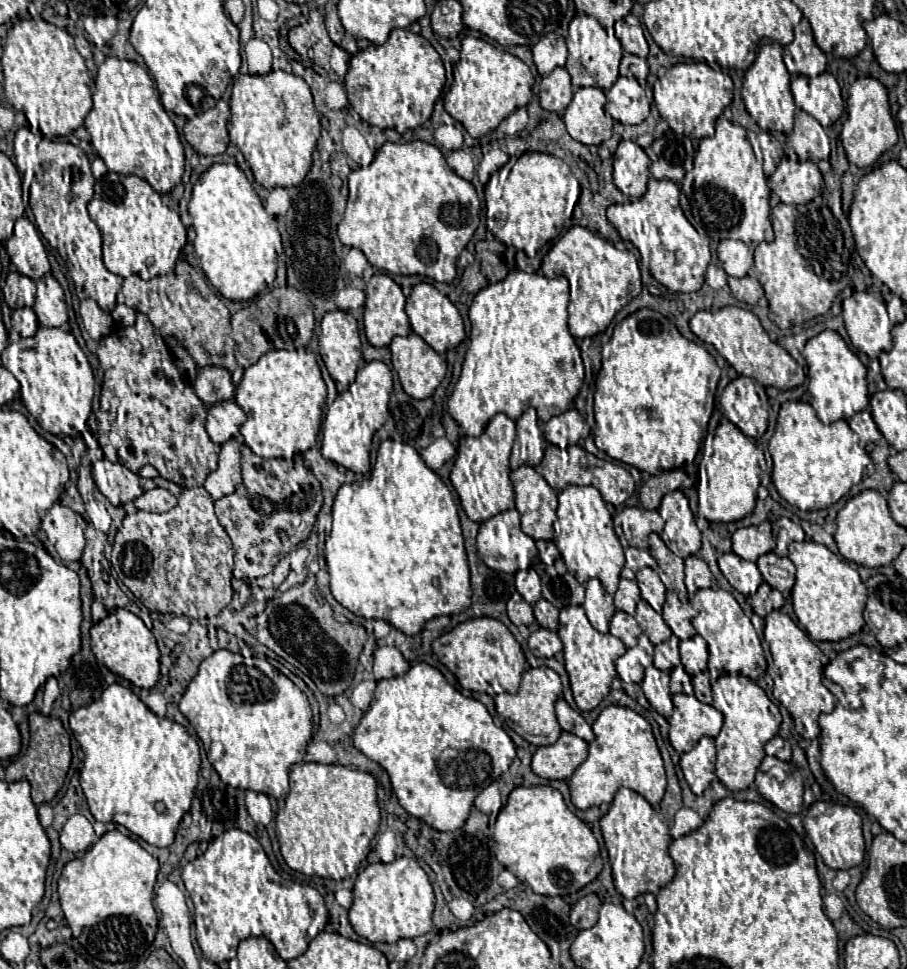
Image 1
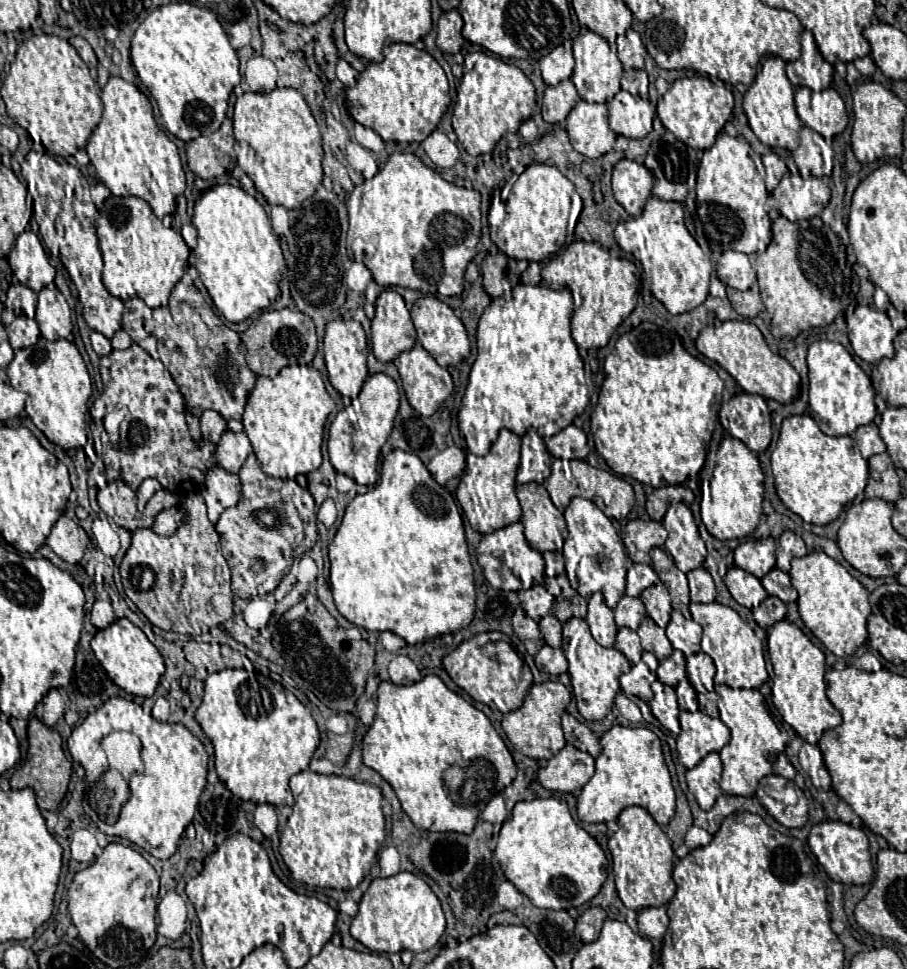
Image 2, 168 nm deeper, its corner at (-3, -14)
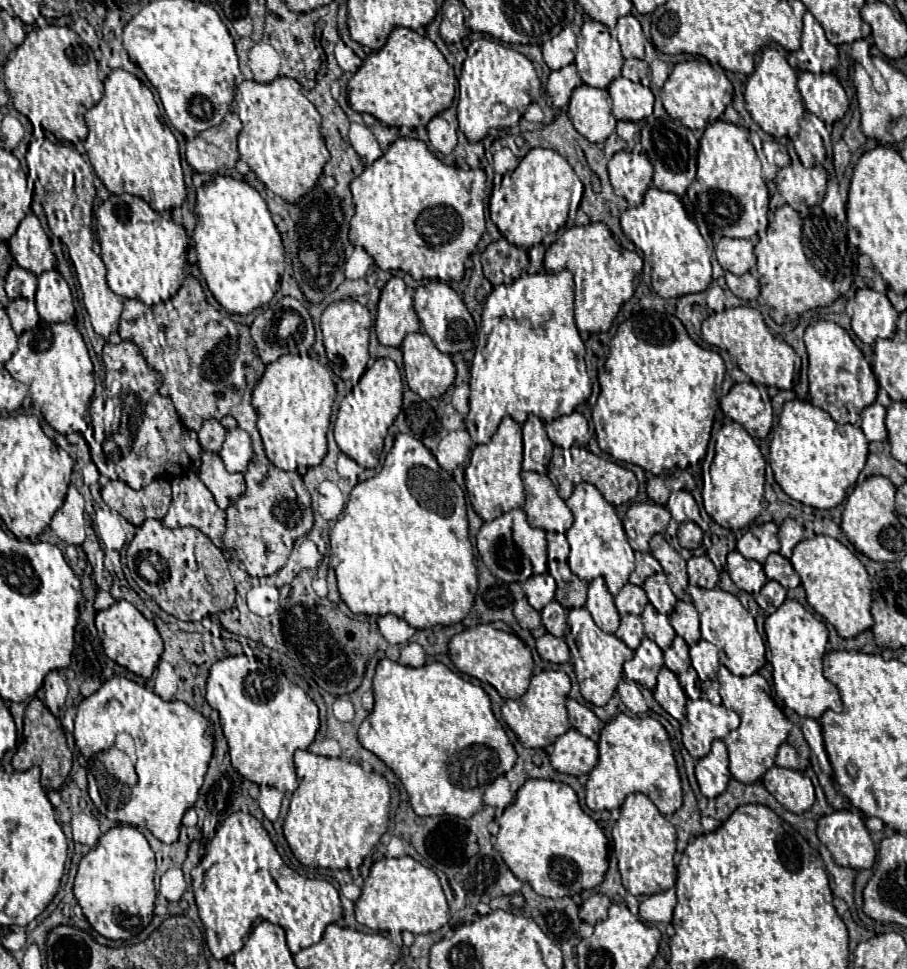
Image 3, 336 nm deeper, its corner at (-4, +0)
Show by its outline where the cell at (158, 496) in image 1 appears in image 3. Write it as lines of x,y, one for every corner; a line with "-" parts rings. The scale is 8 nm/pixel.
186,473
182,476
174,477
171,481
172,487
172,503
170,509
166,513
166,517
162,519
162,523
171,529
180,527
198,527
202,533
206,533
220,549
222,549
222,531
224,531
224,523
226,523
226,513
214,503
212,493
206,489
195,473

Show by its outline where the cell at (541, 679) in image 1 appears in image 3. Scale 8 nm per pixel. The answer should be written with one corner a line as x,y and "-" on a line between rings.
542,671
530,679
528,691
518,699
508,699
502,705
502,717
526,747
548,747
570,729
564,701
570,693
570,677
564,671

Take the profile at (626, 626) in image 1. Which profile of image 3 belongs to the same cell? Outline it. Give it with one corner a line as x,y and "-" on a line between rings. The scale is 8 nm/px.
624,615
620,621
620,627
614,635
618,639
622,639
630,649
638,649
640,641
646,637
642,617
640,615

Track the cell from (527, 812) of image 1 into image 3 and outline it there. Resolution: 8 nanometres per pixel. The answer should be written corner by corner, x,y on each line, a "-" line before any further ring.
528,779
516,793
512,805
508,805
498,821
500,831
494,841
494,849
502,855
508,869
524,883
544,897
566,897
576,895
584,889
592,889
602,883
604,873
608,869
608,839
598,823
588,817
574,793
574,789
566,783
544,781
544,779

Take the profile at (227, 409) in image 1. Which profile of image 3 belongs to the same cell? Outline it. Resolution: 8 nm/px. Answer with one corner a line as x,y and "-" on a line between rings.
240,427
228,429
224,445
220,449
220,457
222,457
222,461
224,461
228,471
244,473
248,463
250,463
250,459
252,459
250,435

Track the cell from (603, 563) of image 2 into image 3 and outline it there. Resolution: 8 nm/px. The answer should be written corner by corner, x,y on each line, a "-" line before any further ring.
580,483
576,485
572,497
566,501
574,515
572,527
566,531
566,539
570,543
570,557
568,565
574,575
578,575
582,581
592,581
596,577
604,577
608,591
612,595
618,595
618,591
628,583
630,573
634,571
634,551
628,545
626,531
622,527
622,521
618,519
614,507
604,501
602,493
590,485

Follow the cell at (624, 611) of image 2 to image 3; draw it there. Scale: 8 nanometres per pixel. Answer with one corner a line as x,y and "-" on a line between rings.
626,583
622,587
622,591
616,595
616,609
620,615
626,615
626,613
640,615
644,611
646,603
648,603
648,597
646,597
644,589
638,585
632,585
632,583

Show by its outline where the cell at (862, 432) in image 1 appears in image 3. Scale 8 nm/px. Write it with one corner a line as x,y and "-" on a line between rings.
874,403
862,411
860,427
868,441
886,441
888,431
884,425
884,415
886,415
886,409
880,403

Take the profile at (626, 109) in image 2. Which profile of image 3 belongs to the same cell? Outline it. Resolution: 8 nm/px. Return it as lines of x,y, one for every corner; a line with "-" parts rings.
618,77
608,85
608,93
614,103
612,113
616,119
638,123
652,115
654,95
642,83
632,83
624,77

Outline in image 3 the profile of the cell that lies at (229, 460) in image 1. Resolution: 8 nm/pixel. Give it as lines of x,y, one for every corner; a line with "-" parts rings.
202,449
202,465
198,477
210,489
220,509
228,507
230,497
238,497
244,493
244,475
226,471
222,459
206,449

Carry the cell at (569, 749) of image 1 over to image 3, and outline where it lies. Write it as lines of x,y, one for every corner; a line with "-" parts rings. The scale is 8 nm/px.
570,729
556,739
550,755
550,765
574,777
588,775
598,763
598,747
592,739
580,735
576,729

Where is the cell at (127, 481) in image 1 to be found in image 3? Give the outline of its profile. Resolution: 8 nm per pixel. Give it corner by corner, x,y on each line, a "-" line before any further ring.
116,479
102,487
102,499
110,509
118,511
132,525
142,525
144,519
162,519
166,515
172,489
166,479
156,479
138,491

